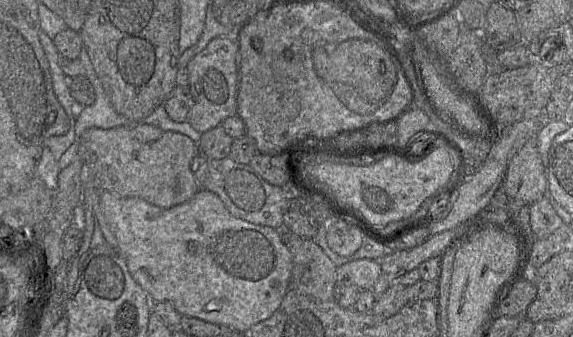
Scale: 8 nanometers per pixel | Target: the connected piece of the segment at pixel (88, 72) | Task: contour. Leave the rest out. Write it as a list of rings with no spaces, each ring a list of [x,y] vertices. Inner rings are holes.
[[[84,47],[79,55],[79,60],[84,67],[84,75],[94,87],[96,99],[92,105],[80,107],[75,121],[76,138],[90,128],[111,129],[119,126],[133,126],[134,124],[130,124],[125,117],[117,113],[109,102]]]

